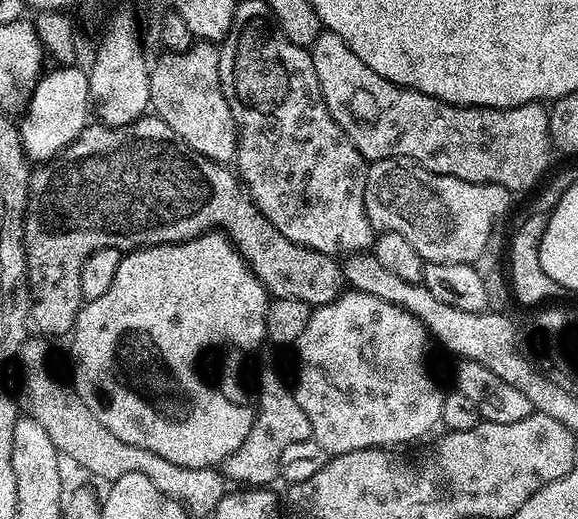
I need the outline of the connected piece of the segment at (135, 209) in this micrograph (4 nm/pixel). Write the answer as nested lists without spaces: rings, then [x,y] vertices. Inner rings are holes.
[[[146,113],[133,123],[109,127],[93,121],[66,148],[48,162],[32,168],[29,176],[29,204],[25,210],[25,248],[27,269],[33,295],[33,322],[42,336],[68,336],[83,306],[79,289],[79,273],[83,261],[99,249],[114,247],[123,253],[139,247],[164,243],[182,243],[207,231],[218,230],[229,236],[264,285],[270,296],[294,299],[316,309],[335,301],[346,286],[343,267],[332,255],[307,249],[295,241],[287,241],[275,225],[253,204],[238,176],[226,164],[216,163],[192,151],[167,125],[167,121]]]

